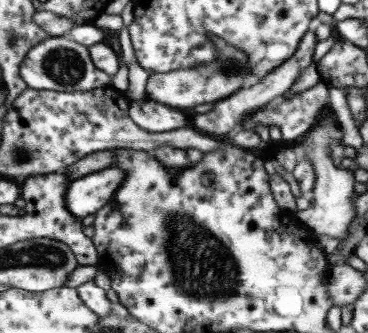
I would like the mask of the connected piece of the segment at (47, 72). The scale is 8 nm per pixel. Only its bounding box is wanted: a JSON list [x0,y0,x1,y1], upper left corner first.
[20,36,112,92]

